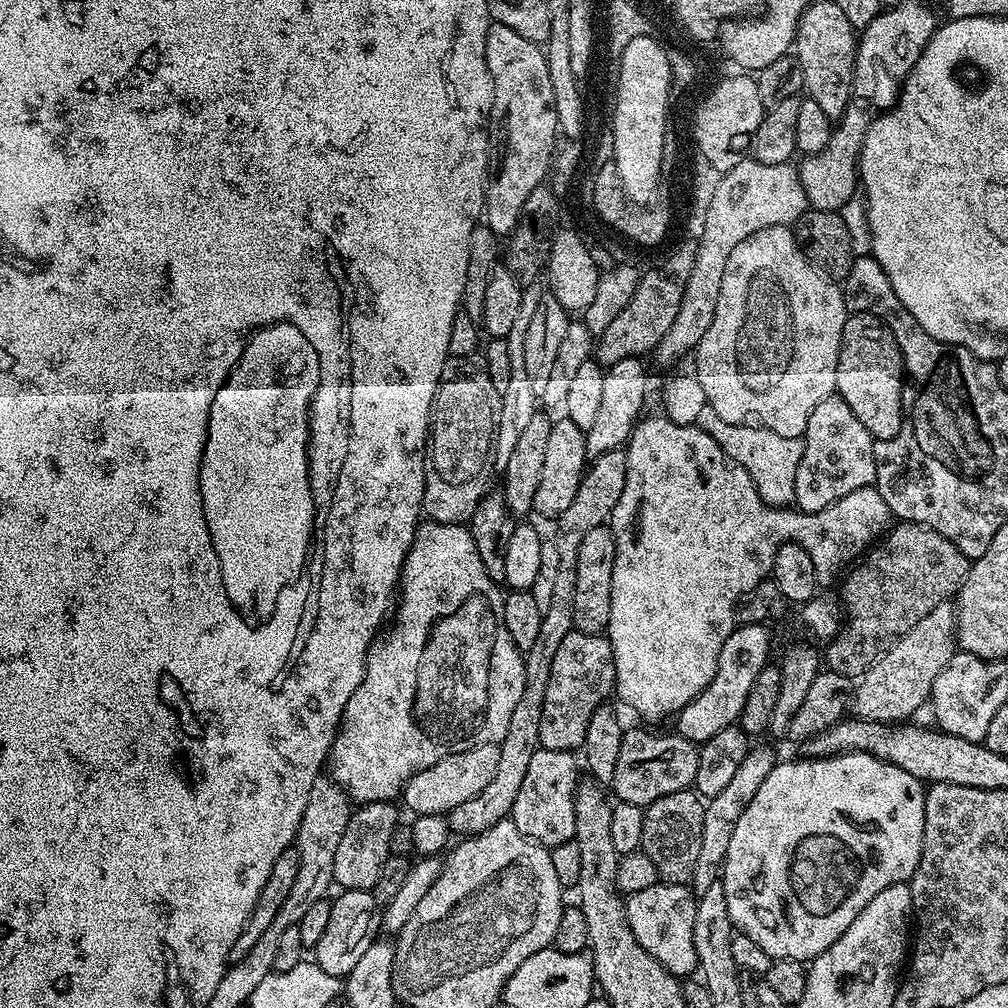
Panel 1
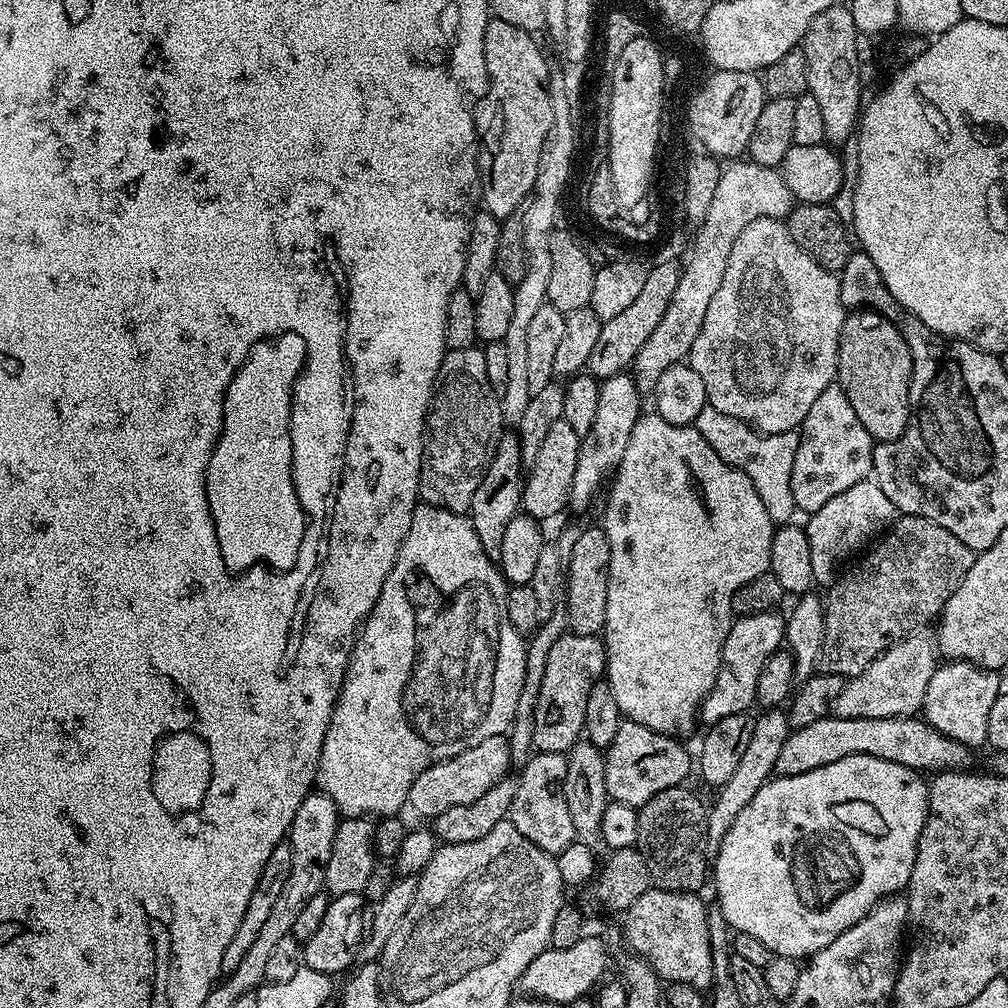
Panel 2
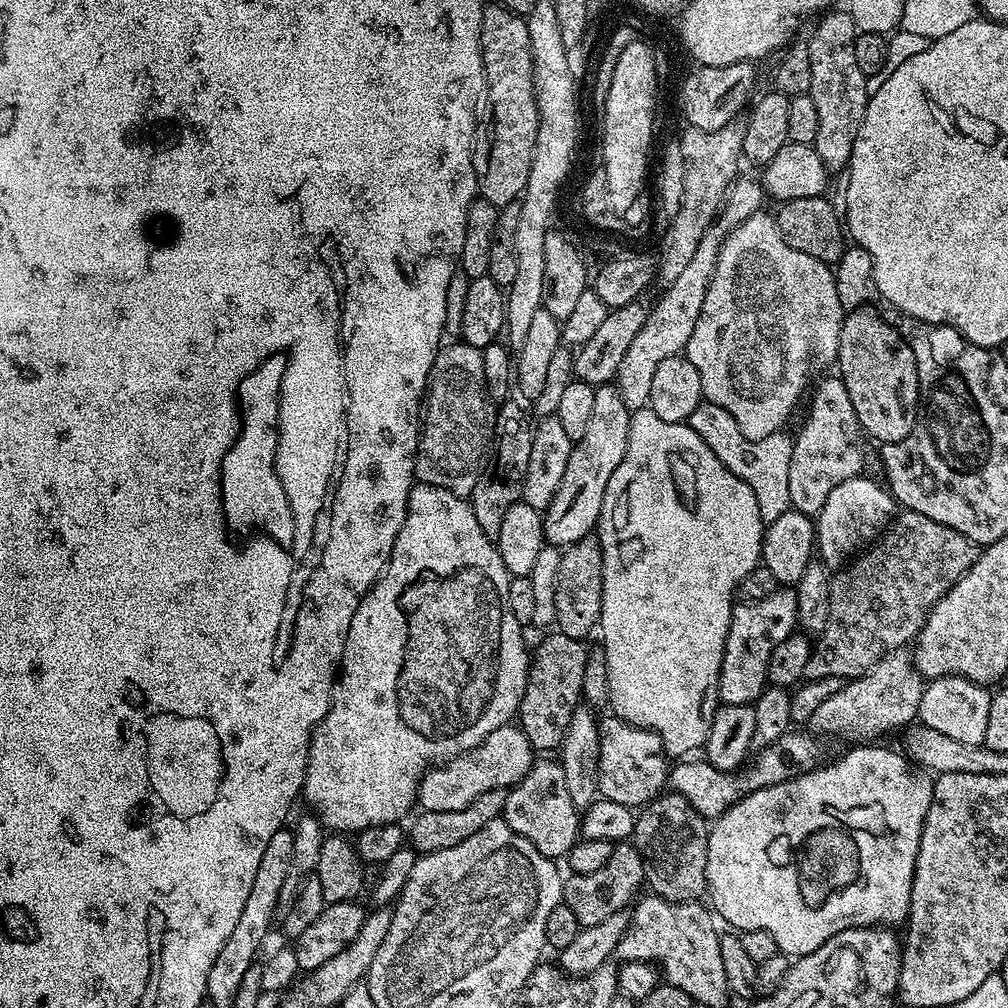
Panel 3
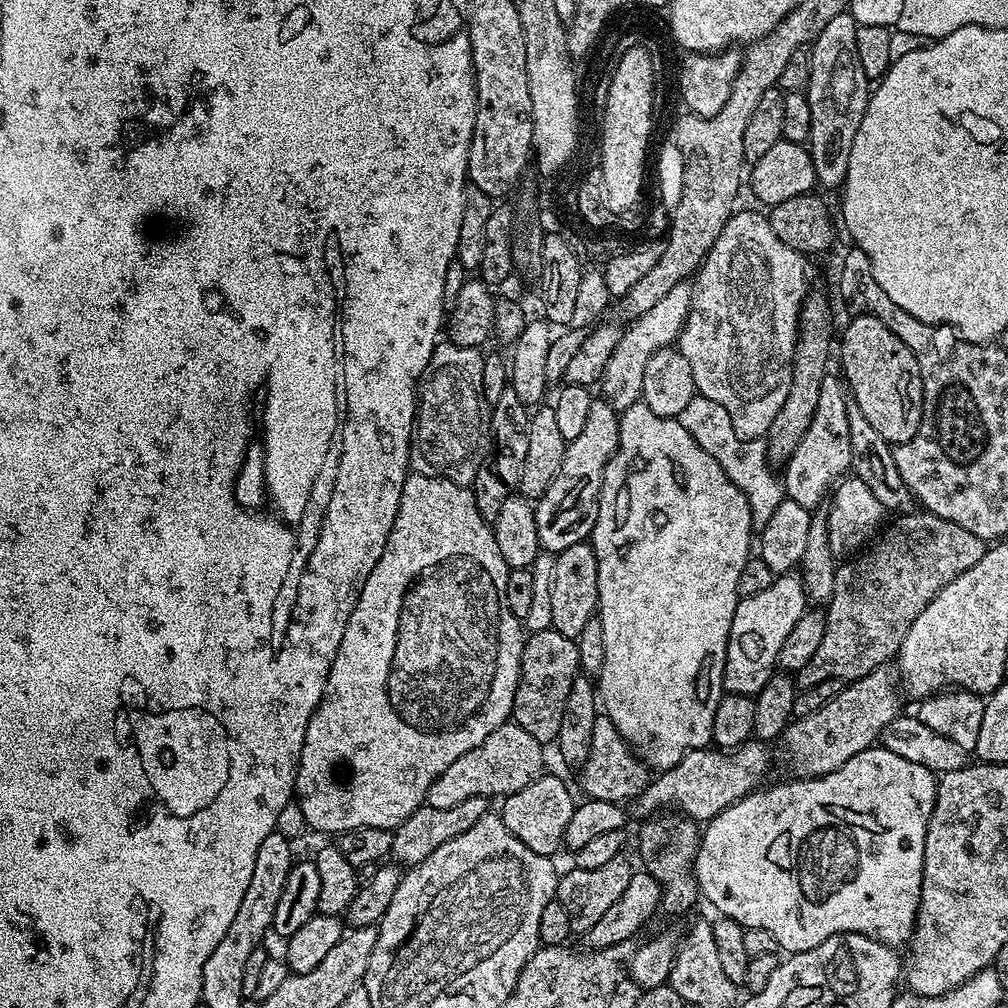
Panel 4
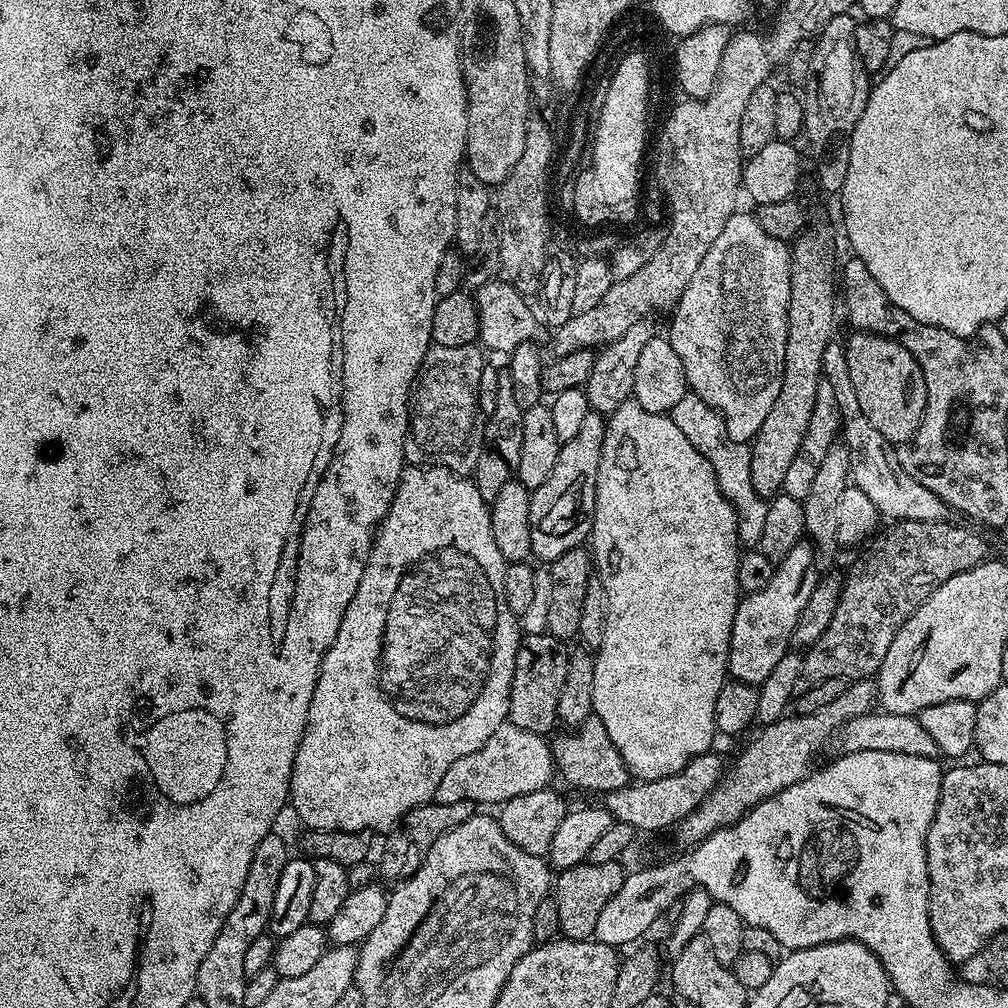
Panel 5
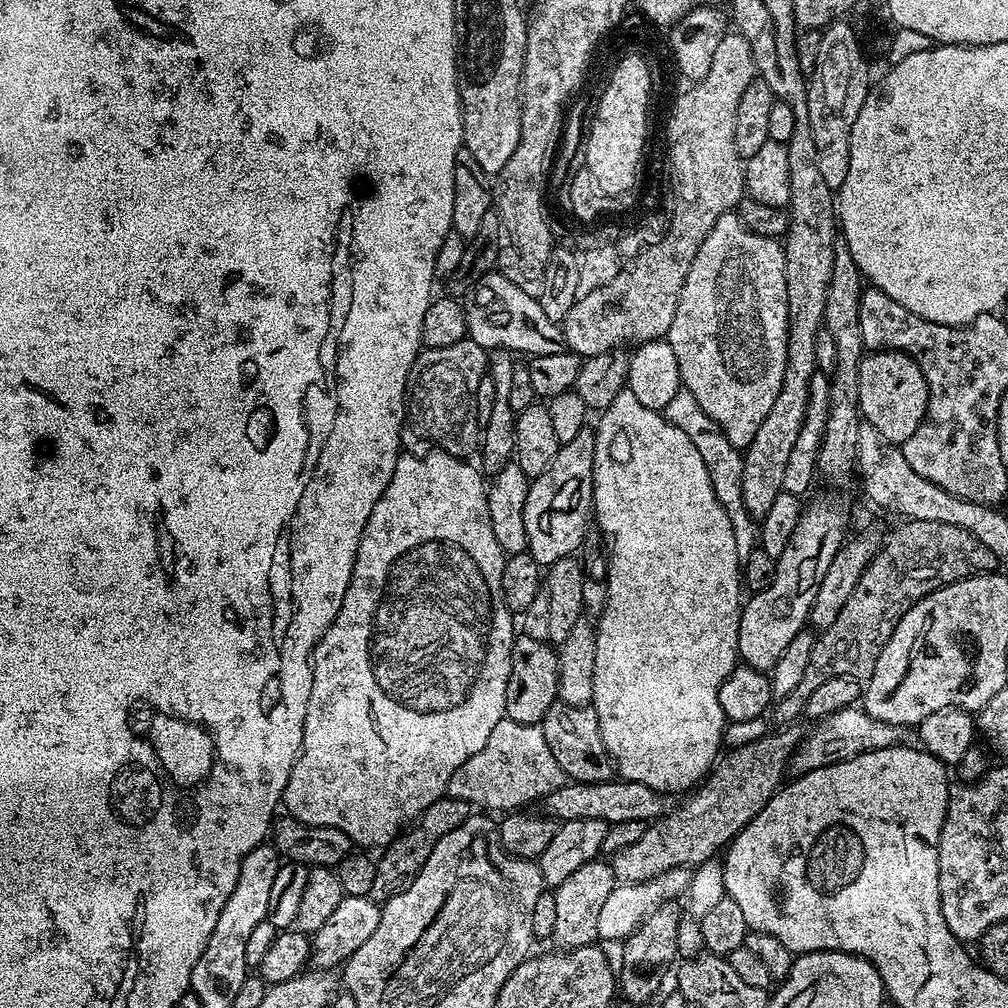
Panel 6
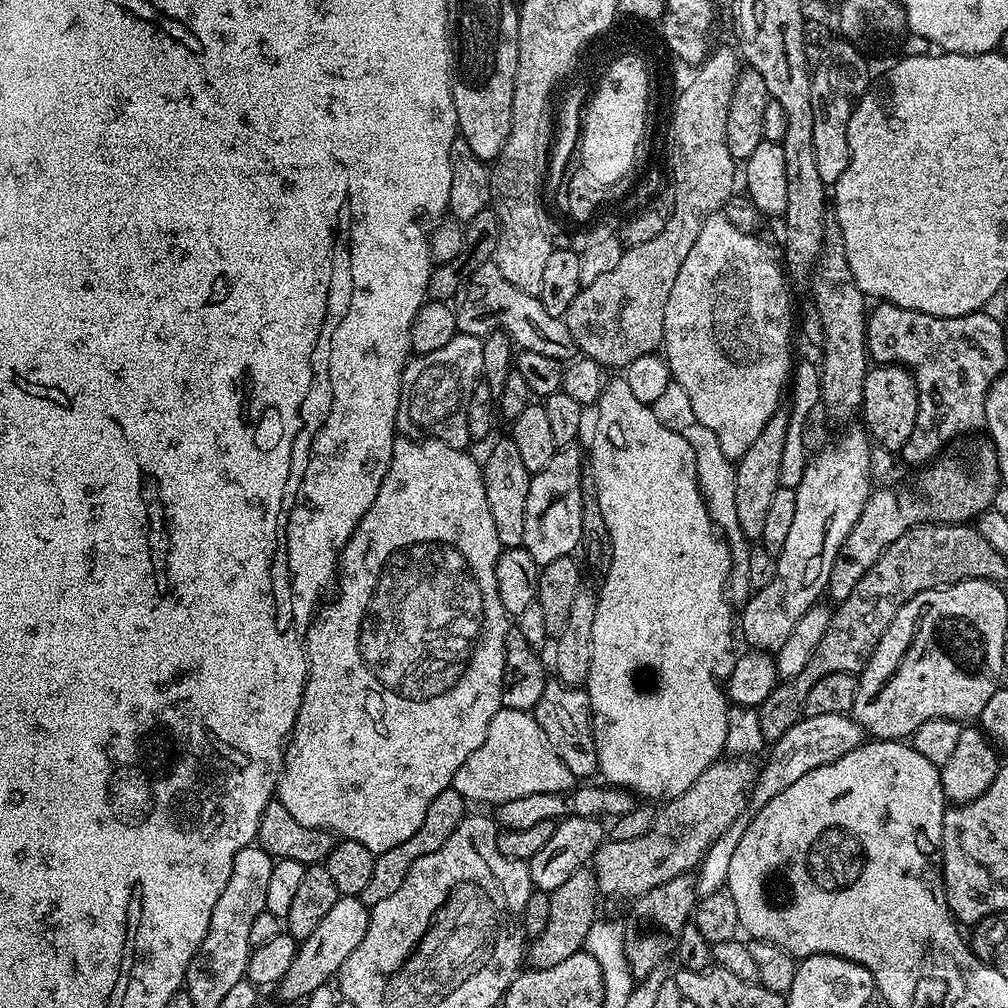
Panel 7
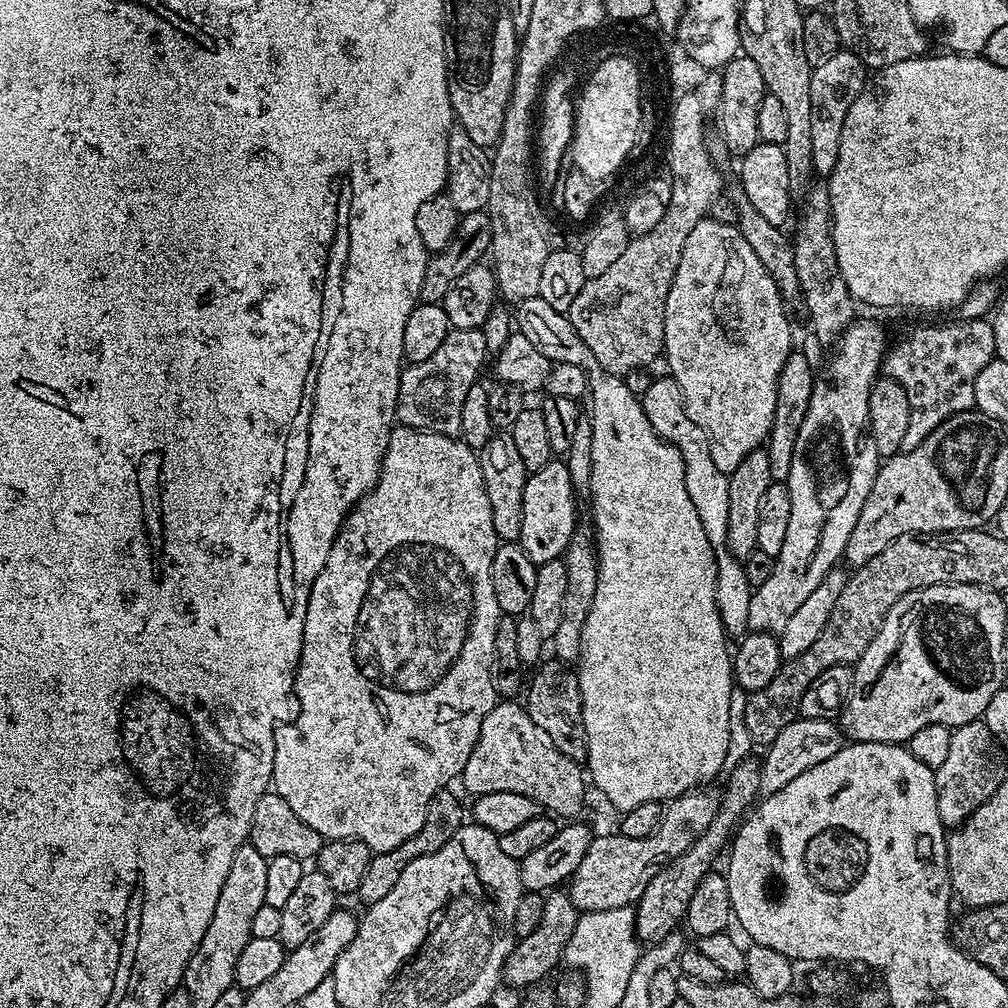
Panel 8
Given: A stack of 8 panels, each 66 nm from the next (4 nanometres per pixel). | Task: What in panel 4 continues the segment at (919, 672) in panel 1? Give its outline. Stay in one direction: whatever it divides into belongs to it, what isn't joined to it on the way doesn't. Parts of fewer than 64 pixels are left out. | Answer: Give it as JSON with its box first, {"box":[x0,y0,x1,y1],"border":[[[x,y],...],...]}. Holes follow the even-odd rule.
{"box":[782,667,901,778],"border":[[[891,667],[875,668],[870,674],[862,678],[845,683],[841,690],[826,706],[814,710],[814,714],[806,714],[793,719],[782,733],[782,740],[788,743],[788,760],[797,777],[811,778],[814,776],[825,776],[834,770],[838,770],[850,758],[877,743],[878,734],[883,733],[884,727],[888,725],[895,716],[901,715],[900,696],[901,689],[898,687],[898,676]]]}

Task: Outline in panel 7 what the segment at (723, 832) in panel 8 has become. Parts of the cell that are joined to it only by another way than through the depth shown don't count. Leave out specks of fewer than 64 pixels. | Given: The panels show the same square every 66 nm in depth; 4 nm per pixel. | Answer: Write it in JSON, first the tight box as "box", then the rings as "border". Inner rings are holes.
{"box":[623,875,698,982],"border":[[[691,875],[676,876],[662,886],[654,886],[644,896],[635,897],[632,909],[628,912],[628,921],[623,921],[624,949],[633,981],[644,982],[664,959],[676,951],[680,931],[693,919],[698,903],[696,881]]]}

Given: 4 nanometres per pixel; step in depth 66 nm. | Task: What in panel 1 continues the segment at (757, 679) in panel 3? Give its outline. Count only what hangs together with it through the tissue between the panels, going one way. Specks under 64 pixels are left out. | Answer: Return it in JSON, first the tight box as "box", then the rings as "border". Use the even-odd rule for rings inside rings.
{"box":[674,624,772,746],"border":[[[740,624],[733,628],[730,638],[722,642],[722,654],[718,654],[718,670],[714,670],[714,678],[702,694],[677,712],[674,717],[675,731],[693,744],[699,746],[705,740],[714,738],[718,730],[726,730],[726,726],[737,723],[742,714],[742,706],[746,706],[746,698],[750,694],[750,686],[754,686],[754,678],[769,667],[768,655],[772,652],[772,636],[763,624]]]}

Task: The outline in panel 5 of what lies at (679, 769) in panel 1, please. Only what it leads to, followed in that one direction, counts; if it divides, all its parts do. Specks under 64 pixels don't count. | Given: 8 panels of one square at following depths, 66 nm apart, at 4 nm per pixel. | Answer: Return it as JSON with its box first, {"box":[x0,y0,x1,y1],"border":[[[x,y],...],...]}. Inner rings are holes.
{"box":[550,715,630,794],"border":[[[596,715],[587,716],[579,728],[565,731],[565,733],[565,736],[558,737],[556,741],[553,739],[550,744],[554,768],[559,779],[561,776],[572,788],[581,788],[584,792],[597,792],[597,794],[618,790],[630,782],[630,773],[622,754],[618,754],[618,746],[610,742],[610,734],[606,734],[606,726],[602,726],[602,722]]]}

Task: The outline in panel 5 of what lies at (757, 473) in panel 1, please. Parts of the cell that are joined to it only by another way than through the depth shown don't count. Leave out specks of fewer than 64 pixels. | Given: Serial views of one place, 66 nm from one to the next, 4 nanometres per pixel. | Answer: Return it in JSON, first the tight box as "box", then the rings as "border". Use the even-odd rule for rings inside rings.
{"box":[670,390,768,550],"border":[[[691,390],[679,399],[670,415],[674,426],[678,426],[678,430],[682,430],[686,438],[690,438],[694,450],[698,450],[698,454],[702,454],[710,462],[718,486],[736,511],[741,545],[748,550],[755,549],[766,526],[768,500],[760,496],[758,490],[754,490],[754,478],[750,478],[751,447],[742,442],[734,442],[734,438],[730,438],[726,430],[726,422],[720,417],[720,413],[706,402],[702,402],[702,398],[695,396]]]}

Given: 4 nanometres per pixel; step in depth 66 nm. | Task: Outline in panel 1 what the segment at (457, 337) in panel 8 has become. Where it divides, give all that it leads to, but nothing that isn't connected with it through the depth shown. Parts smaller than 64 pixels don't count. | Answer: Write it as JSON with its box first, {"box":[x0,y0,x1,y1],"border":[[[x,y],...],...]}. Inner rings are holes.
{"box":[423,357,500,525],"border":[[[451,357],[442,366],[440,384],[436,387],[432,403],[430,421],[430,447],[424,462],[424,507],[423,515],[428,520],[437,520],[443,524],[467,525],[474,510],[480,505],[489,491],[488,479],[494,469],[494,449],[496,431],[500,417],[500,392],[494,390],[490,374],[479,359],[468,357]]]}

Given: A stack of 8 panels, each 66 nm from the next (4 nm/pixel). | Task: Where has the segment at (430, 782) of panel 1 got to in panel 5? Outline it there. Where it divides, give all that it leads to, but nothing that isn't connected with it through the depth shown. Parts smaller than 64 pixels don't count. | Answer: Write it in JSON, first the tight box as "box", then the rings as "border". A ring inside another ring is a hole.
{"box":[435,722,554,806],"border":[[[505,722],[486,738],[486,742],[474,754],[458,758],[450,770],[446,770],[442,782],[438,782],[435,803],[470,800],[477,806],[493,804],[499,806],[518,794],[530,794],[534,790],[549,787],[554,780],[554,761],[549,741],[539,732],[522,730],[510,722]]]}

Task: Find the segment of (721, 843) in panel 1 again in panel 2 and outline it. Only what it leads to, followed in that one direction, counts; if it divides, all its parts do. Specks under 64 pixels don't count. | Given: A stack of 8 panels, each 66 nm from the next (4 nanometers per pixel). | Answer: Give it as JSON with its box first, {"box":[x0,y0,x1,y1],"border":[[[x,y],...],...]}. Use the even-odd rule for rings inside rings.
{"box":[708,707,790,846],"border":[[[783,707],[770,708],[759,713],[754,719],[754,734],[750,734],[745,756],[738,761],[730,782],[719,785],[716,801],[711,801],[708,810],[708,842],[709,845],[719,846],[722,838],[734,826],[734,818],[746,810],[750,798],[758,794],[763,784],[773,779],[778,754],[782,754],[782,746],[786,746],[786,738],[790,731],[788,713]]]}

